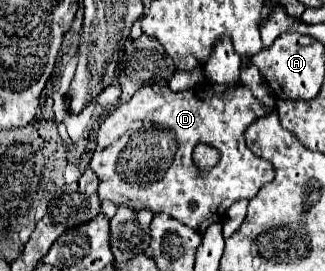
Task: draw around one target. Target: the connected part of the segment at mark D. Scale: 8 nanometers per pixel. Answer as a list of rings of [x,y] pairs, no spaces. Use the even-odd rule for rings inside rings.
[[[242,81],[228,85],[204,83],[180,93],[174,93],[168,85],[146,85],[138,89],[128,103],[118,105],[100,125],[100,143],[90,161],[92,171],[100,179],[100,199],[108,199],[114,205],[128,205],[130,209],[150,209],[152,213],[164,211],[198,233],[204,233],[210,223],[224,219],[226,199],[228,207],[238,199],[252,199],[266,183],[274,181],[274,165],[256,157],[244,141],[244,129],[270,111],[274,111],[274,107],[260,103]],[[198,143],[220,151],[220,161],[206,175],[198,173],[192,159]]]

